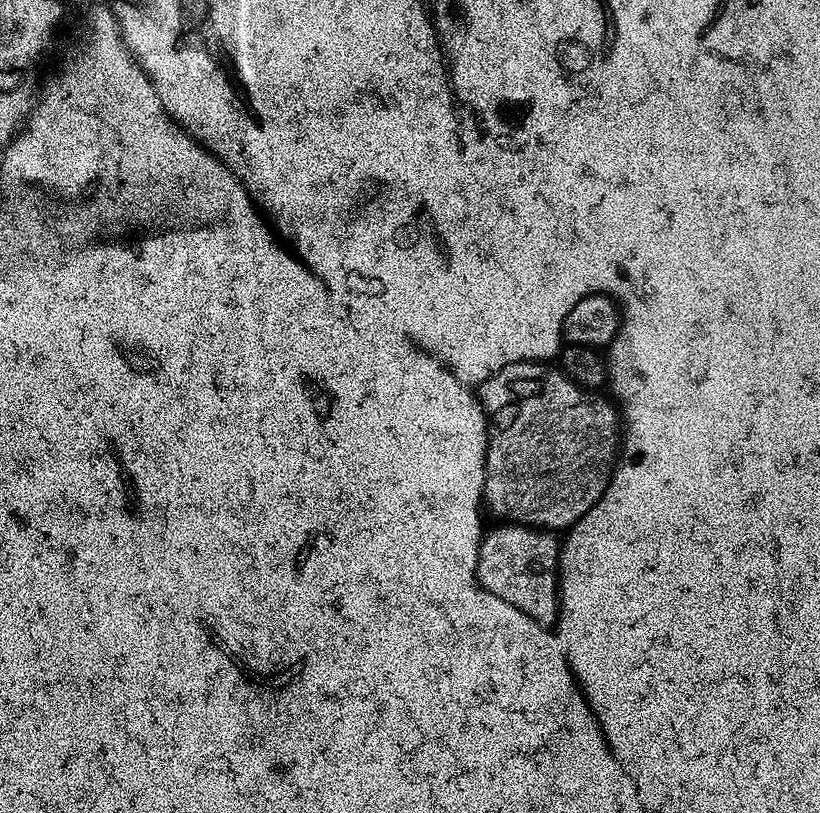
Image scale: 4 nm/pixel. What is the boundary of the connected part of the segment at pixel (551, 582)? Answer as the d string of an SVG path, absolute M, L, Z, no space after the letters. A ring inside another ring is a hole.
M508 527L512 528L496 528L481 539L476 582L494 598L516 608L529 621L555 625L559 616L558 567L562 547L559 537L545 529Z

